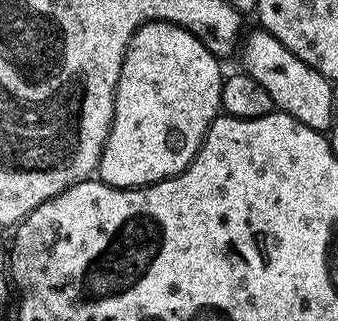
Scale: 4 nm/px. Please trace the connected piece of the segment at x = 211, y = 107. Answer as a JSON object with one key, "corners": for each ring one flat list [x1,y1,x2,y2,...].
{"corners":[[145,22,134,32,122,60,118,88,114,96,112,130,104,145,98,167,99,181,108,186,139,188,151,186,184,171,199,152,210,124,221,113,221,59,215,58,192,33,173,22]]}

